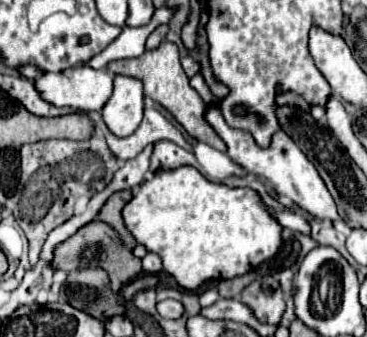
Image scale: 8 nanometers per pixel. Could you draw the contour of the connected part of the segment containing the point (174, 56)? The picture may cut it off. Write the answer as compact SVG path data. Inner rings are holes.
M162 43L158 49L154 51L146 51L144 55L136 57L136 59L120 59L120 61L112 61L108 63L108 69L112 73L118 75L126 75L126 77L134 77L140 79L144 83L144 95L152 97L156 103L160 103L162 107L166 107L174 119L188 131L190 137L194 137L196 141L204 141L210 147L226 153L226 143L222 143L222 139L216 135L216 131L212 129L212 125L206 121L204 113L206 113L206 103L200 99L200 95L190 87L186 73L182 71L180 65L180 57L178 57L178 47L174 43Z

